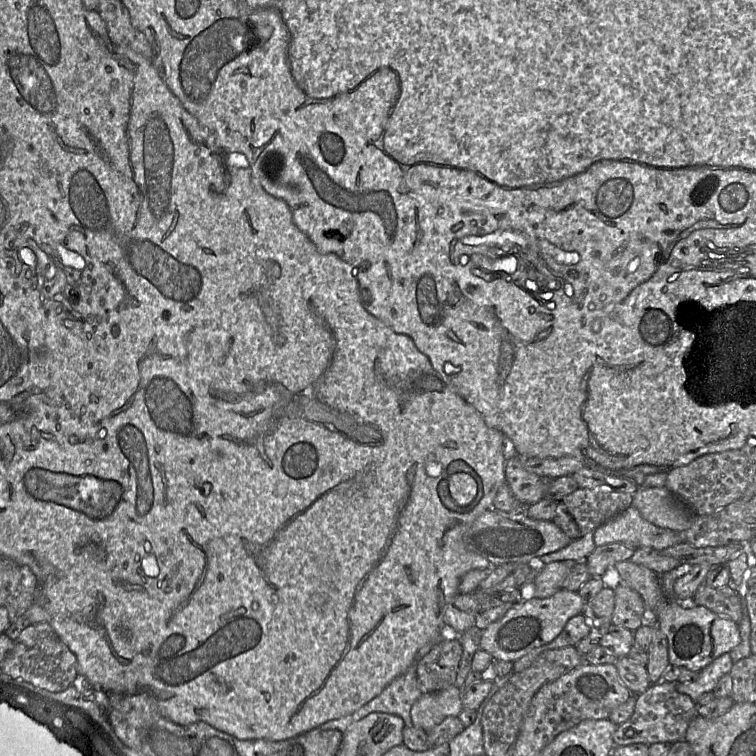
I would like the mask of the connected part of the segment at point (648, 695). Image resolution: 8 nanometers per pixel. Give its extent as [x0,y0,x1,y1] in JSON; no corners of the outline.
[614,682,698,746]

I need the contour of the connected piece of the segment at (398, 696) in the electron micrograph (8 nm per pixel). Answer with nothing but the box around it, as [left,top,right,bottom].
[318,661,423,733]

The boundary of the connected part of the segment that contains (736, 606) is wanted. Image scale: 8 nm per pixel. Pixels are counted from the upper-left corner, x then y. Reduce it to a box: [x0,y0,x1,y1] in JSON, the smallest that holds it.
[692,583,742,623]

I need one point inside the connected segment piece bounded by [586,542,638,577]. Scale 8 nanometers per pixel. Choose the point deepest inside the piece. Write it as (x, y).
(603, 557)

